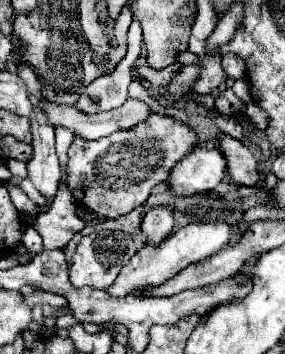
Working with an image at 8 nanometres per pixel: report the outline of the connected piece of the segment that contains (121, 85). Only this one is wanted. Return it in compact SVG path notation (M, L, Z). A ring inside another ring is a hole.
M133 20L127 34L127 53L123 61L109 75L97 77L81 95L77 107L85 113L101 113L119 107L127 97L127 87L131 83L131 70L141 54L142 30L137 20Z

